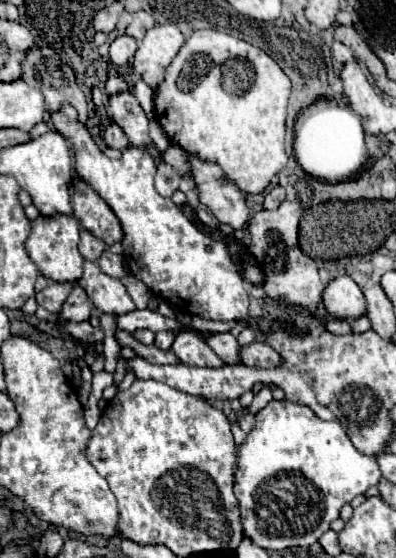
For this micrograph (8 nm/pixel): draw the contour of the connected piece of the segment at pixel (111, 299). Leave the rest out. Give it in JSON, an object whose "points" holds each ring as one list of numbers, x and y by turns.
{"points":[[85,260,85,268,83,268,83,276,79,278,75,285,81,286,91,304,99,310,99,312,115,312,115,314,127,314,131,310,135,310,131,296,127,294,125,286,121,284,121,280,111,278,107,274,103,274,99,270,99,266,91,260]]}

